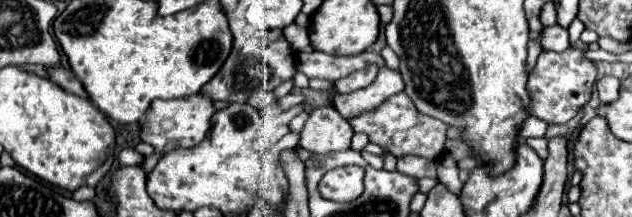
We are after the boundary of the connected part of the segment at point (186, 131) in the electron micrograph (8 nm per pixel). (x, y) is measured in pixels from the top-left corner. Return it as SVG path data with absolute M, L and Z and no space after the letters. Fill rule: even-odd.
M203 92L199 94L191 94L187 98L173 98L173 100L155 100L151 104L151 110L147 110L145 114L145 122L141 128L141 140L155 146L153 156L145 158L143 162L143 170L149 176L151 170L155 168L159 156L163 152L171 152L175 148L193 148L199 142L203 142L203 138L207 136L209 128L211 128L211 116L215 114L215 106L213 100L209 96L205 96Z

